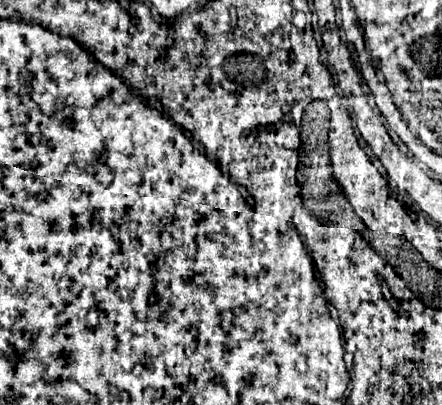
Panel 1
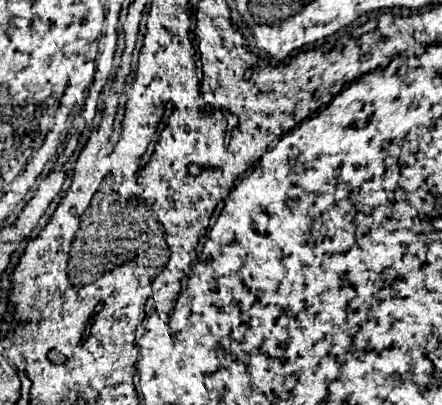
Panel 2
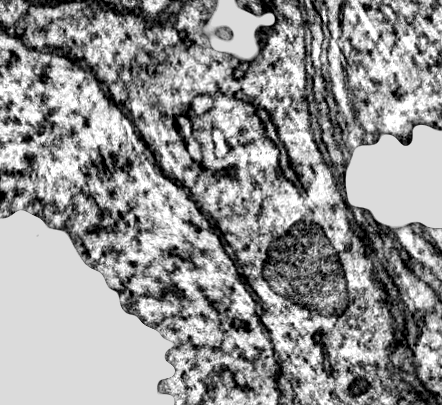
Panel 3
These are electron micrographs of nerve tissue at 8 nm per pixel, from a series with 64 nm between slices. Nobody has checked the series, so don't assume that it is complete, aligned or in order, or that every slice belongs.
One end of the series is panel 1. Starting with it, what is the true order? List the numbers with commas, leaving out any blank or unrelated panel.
1, 2, 3

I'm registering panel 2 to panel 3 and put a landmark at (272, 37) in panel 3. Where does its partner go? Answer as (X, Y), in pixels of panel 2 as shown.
(179, 30)

